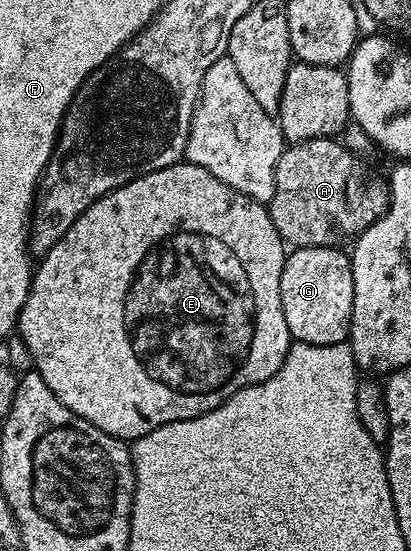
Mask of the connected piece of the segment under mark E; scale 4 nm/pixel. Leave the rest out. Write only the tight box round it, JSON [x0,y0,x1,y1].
[18,161,294,441]

